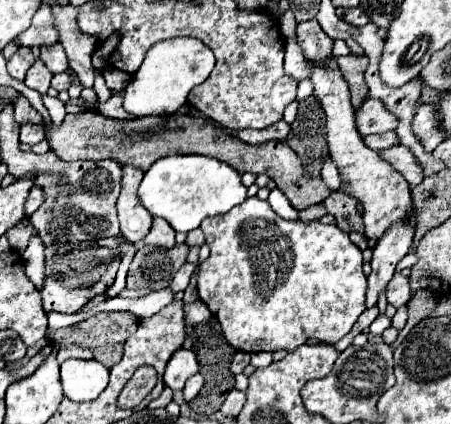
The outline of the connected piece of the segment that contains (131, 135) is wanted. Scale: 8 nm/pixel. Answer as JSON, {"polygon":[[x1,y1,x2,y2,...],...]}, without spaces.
{"polygon":[[92,110,80,112,80,114,66,114,60,126,52,126,52,130,46,134,46,140,50,142,50,148,62,160,110,158,120,164,132,164,144,172,152,166,152,162,168,154,212,156,212,158,218,158,230,164,240,174,244,172,266,174,268,178,276,182,276,188,288,198,288,202,296,210,304,210,308,206,320,204,322,200,328,198,328,194,334,192,326,186,322,178,316,178,316,182,304,182,308,174,302,166,302,160,286,142,266,142,256,148,256,146,240,142,232,134,226,134,224,128,220,128,216,122,208,118,192,118,188,114,146,116,146,118,136,118,136,120,114,120,114,118,106,118]]}

